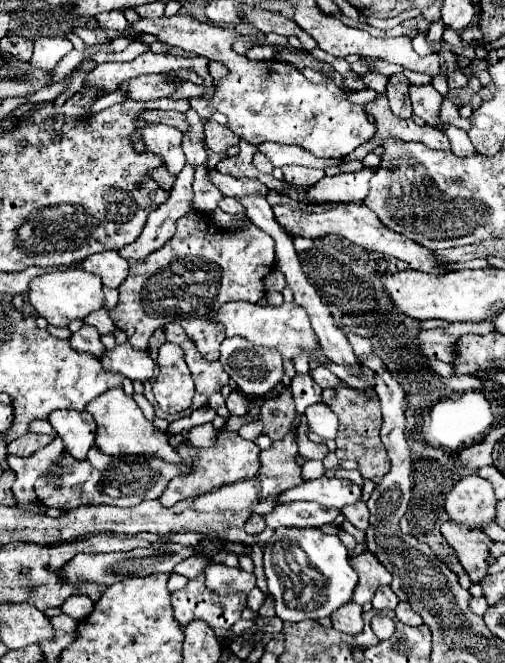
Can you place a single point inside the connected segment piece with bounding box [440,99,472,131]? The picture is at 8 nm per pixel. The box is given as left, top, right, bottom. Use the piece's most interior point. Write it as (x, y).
(449, 113)

